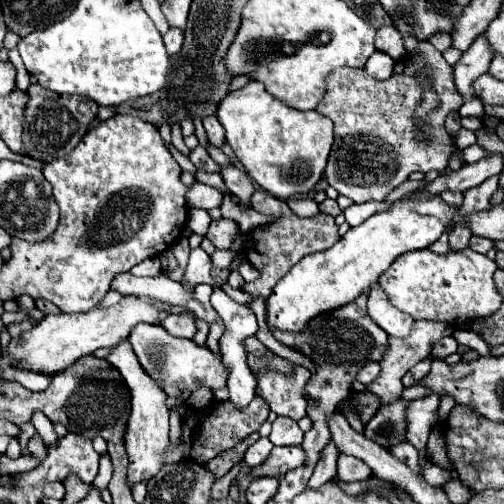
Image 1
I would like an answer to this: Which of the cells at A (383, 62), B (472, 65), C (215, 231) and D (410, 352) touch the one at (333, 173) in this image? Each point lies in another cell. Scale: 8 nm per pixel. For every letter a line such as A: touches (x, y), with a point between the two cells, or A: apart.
A: touches (377, 78)
B: touches (456, 86)
C: apart
D: apart

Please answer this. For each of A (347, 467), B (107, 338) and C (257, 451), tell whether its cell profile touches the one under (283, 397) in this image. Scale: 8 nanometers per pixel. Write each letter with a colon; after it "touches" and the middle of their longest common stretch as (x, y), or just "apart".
A: apart
B: apart
C: apart

